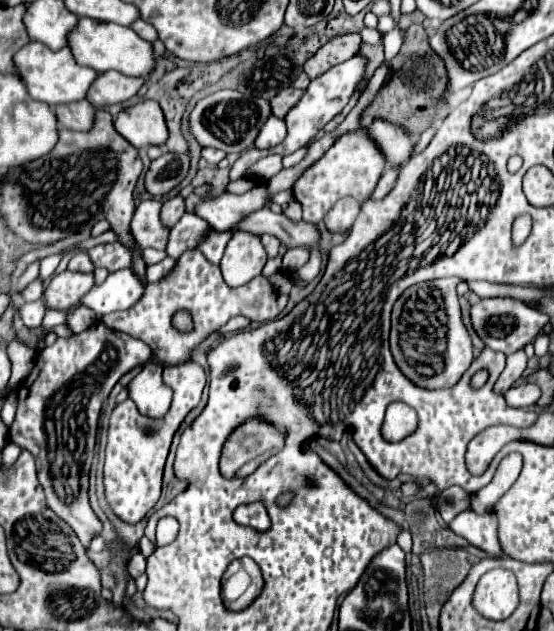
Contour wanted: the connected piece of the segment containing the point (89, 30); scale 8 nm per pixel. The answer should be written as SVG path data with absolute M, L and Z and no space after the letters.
M80 18L78 26L74 26L74 30L70 32L68 48L72 50L78 64L90 66L96 72L118 70L126 76L144 76L144 74L150 74L150 70L154 68L152 44L142 40L132 28L110 24L110 22Z

